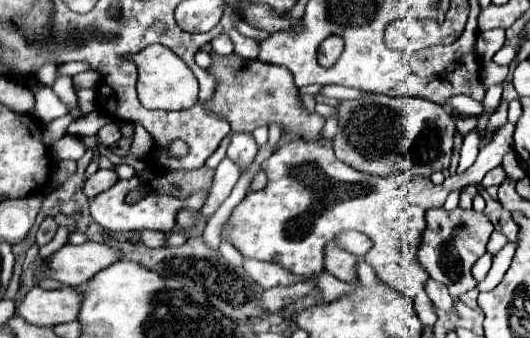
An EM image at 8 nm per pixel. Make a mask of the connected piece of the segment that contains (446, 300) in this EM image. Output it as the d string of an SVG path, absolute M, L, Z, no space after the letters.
M429 279L427 285L425 285L425 291L427 291L429 299L435 303L437 309L443 309L445 313L455 313L455 309L453 309L455 301L453 301L453 297L449 295L449 291L445 289L445 285L441 285L439 281Z

